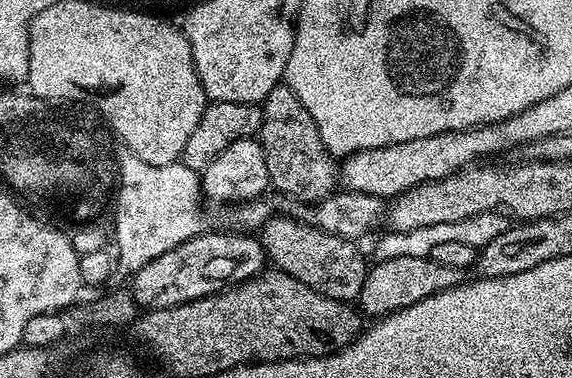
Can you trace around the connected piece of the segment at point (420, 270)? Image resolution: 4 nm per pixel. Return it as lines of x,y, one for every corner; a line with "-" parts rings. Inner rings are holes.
397,256
393,260
376,261
365,276
365,284
359,292
357,306
364,315
382,316
392,314
401,308
409,308
409,304
417,304
417,300
425,300
437,292
445,292
458,286
461,272
457,268
445,267
430,256

